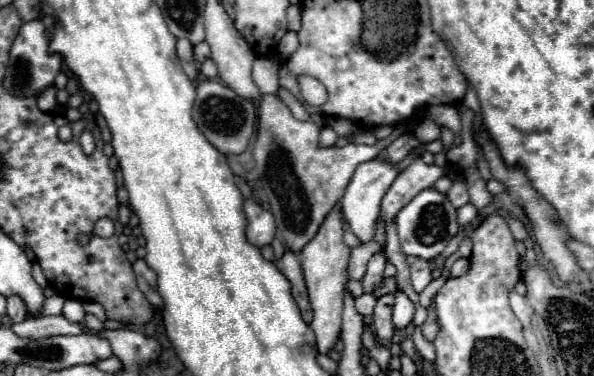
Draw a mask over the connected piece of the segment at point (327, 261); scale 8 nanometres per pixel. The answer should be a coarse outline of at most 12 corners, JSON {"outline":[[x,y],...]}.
{"outline":[[332,211],[300,251],[318,353],[340,339],[350,249]]}

